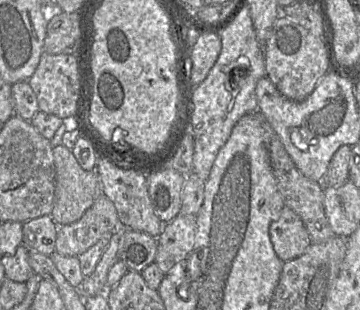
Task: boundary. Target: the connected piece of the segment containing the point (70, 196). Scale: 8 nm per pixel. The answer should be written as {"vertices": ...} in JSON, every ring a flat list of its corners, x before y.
{"vertices":[[63,144,53,147,53,157,56,169,56,186,54,206,50,215,58,226,71,224,78,221,103,194,101,180,95,170,82,169,72,150]]}

